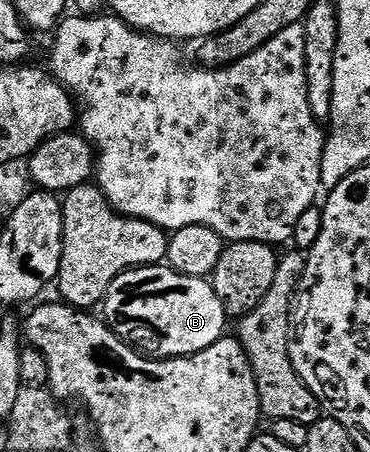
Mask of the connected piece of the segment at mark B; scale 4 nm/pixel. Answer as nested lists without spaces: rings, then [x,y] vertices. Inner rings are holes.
[[[167,264],[159,266],[138,266],[135,270],[127,270],[112,281],[108,292],[107,305],[112,305],[116,313],[114,329],[117,336],[129,346],[145,356],[157,360],[165,358],[189,358],[192,354],[201,354],[220,338],[225,337],[230,315],[224,308],[224,302],[216,295],[216,287],[209,279],[195,278],[180,274]]]

